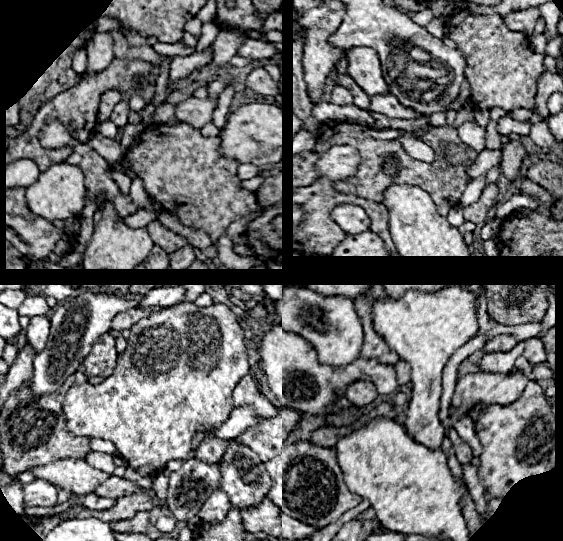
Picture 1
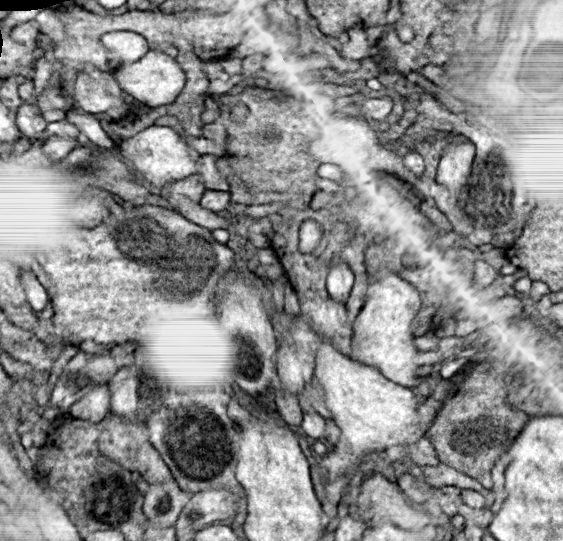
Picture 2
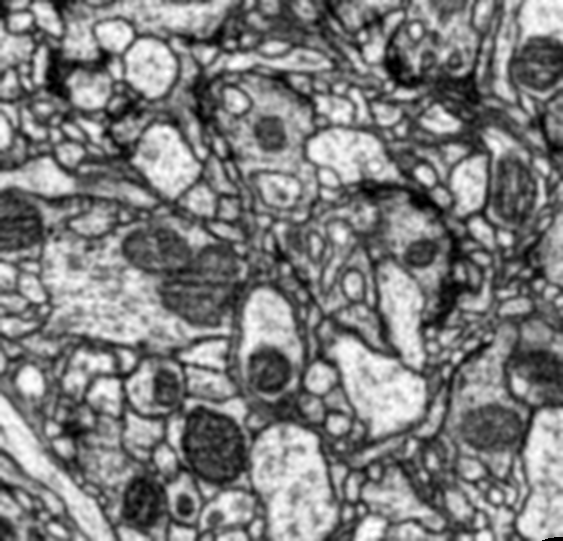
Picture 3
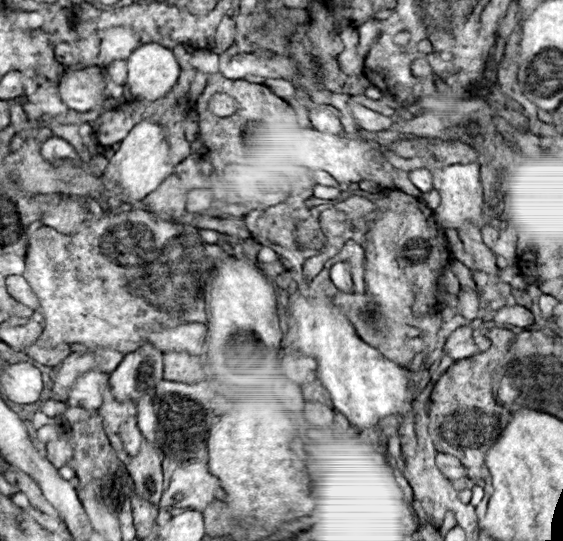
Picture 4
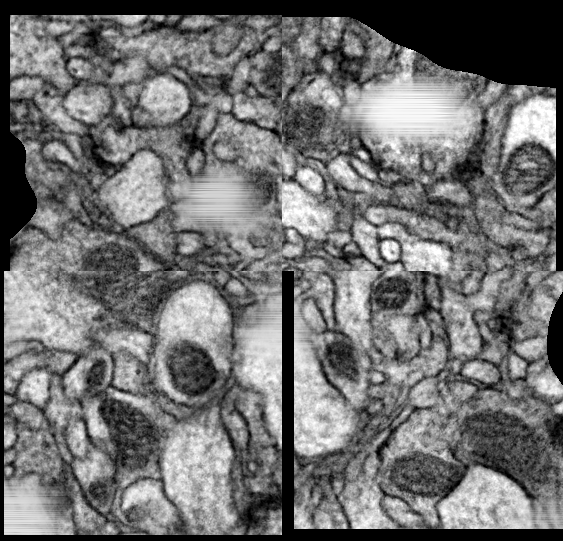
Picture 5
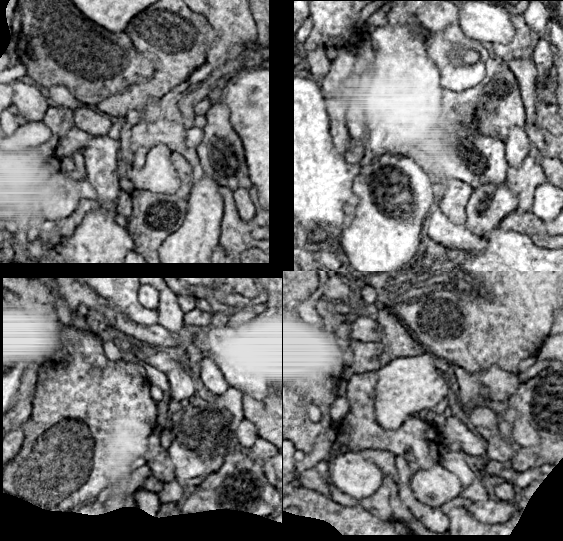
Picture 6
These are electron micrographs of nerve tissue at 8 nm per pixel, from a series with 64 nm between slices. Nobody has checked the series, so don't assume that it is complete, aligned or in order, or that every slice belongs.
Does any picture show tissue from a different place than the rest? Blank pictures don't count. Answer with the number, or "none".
none

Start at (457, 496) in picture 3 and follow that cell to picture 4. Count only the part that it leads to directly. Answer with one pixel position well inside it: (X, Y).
(435, 515)

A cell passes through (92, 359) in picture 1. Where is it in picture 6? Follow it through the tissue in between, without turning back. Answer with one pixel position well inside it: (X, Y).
(504, 383)

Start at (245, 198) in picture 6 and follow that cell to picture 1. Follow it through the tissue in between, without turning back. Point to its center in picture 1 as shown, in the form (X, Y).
(354, 219)

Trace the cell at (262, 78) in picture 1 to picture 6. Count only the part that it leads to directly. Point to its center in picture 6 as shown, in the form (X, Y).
(180, 386)

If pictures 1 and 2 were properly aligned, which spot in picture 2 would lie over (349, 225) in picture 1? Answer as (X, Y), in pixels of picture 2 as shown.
(332, 282)

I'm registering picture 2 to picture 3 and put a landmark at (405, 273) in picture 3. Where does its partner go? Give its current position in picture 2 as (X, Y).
(398, 278)

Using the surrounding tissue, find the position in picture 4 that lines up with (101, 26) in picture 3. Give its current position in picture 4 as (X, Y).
(107, 31)

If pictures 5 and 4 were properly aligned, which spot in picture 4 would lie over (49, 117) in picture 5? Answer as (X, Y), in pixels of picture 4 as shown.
(44, 112)

